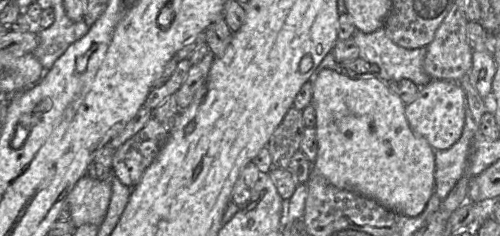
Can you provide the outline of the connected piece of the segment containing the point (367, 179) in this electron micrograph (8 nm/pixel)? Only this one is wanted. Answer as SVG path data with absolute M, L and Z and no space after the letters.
M316 70L311 78L311 105L316 112L318 152L312 167L332 185L371 198L387 209L406 216L419 215L434 193L435 150L410 127L405 104L390 88L389 82L376 76L355 79L340 70Z

